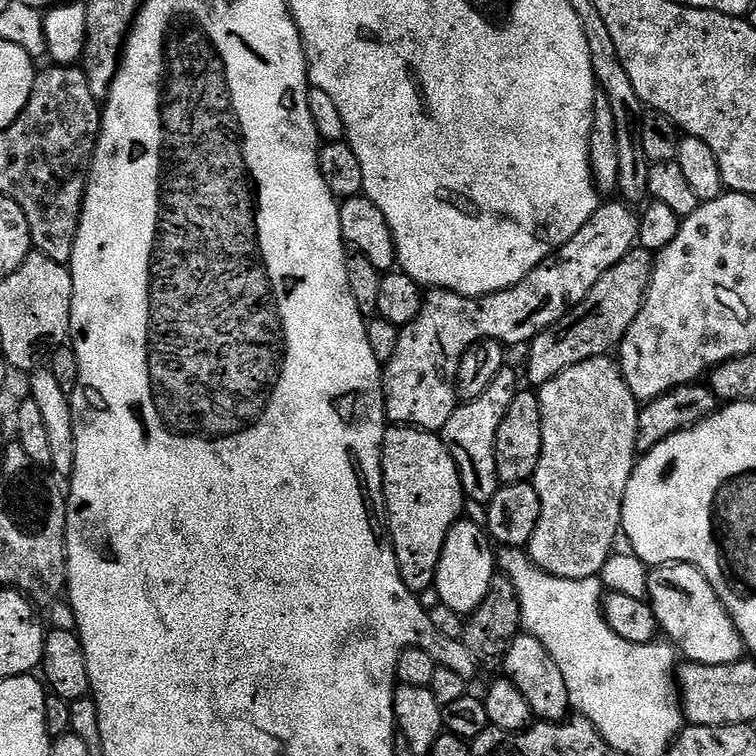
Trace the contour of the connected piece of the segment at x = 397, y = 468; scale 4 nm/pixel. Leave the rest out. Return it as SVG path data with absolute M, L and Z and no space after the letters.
M396 426L396 429L389 431L384 437L384 491L386 493L386 504L390 509L390 516L396 520L401 520L404 523L404 528L408 531L408 536L412 539L412 556L416 559L416 564L420 568L435 569L440 563L440 557L443 553L445 543L454 527L454 525L461 519L460 507L464 504L464 484L460 481L460 468L456 465L456 460L452 457L453 449L449 447L443 439L439 440L437 433L432 430L425 430L419 426Z

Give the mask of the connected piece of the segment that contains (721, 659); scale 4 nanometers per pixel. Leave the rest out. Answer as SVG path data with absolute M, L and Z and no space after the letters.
M673 562L660 566L651 573L647 599L661 629L673 636L671 639L697 664L734 664L745 659L743 638L733 627L727 606L715 593L708 578L692 562Z

